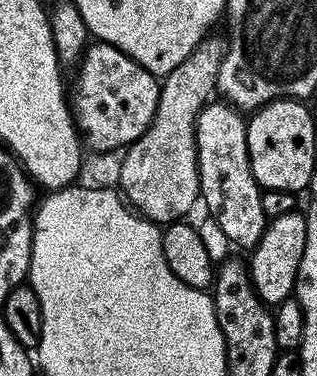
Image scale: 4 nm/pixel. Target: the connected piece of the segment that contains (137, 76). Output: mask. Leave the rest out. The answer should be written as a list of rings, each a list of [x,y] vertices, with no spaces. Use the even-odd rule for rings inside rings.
[[[102,44],[92,45],[88,49],[77,73],[79,83],[75,86],[75,100],[73,96],[73,117],[81,135],[81,142],[88,151],[109,153],[123,147],[130,148],[145,136],[158,114],[161,82],[156,75],[138,66],[132,58],[125,56],[117,48]]]

